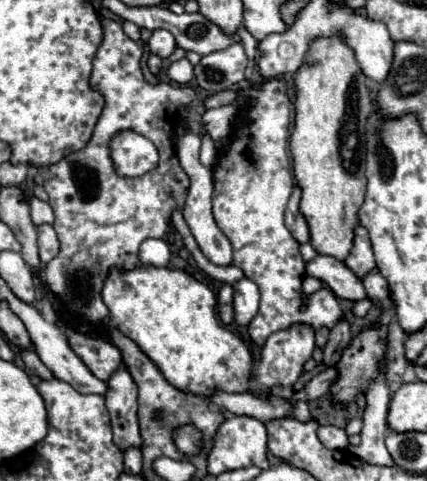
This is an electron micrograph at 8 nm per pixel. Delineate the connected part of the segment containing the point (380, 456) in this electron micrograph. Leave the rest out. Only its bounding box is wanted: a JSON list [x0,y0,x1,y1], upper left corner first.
[349,363,393,465]

